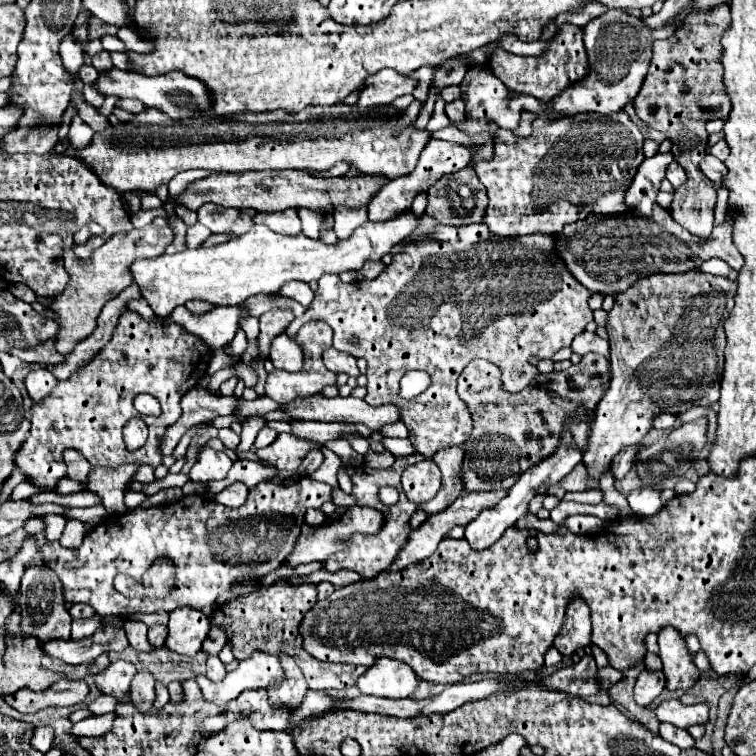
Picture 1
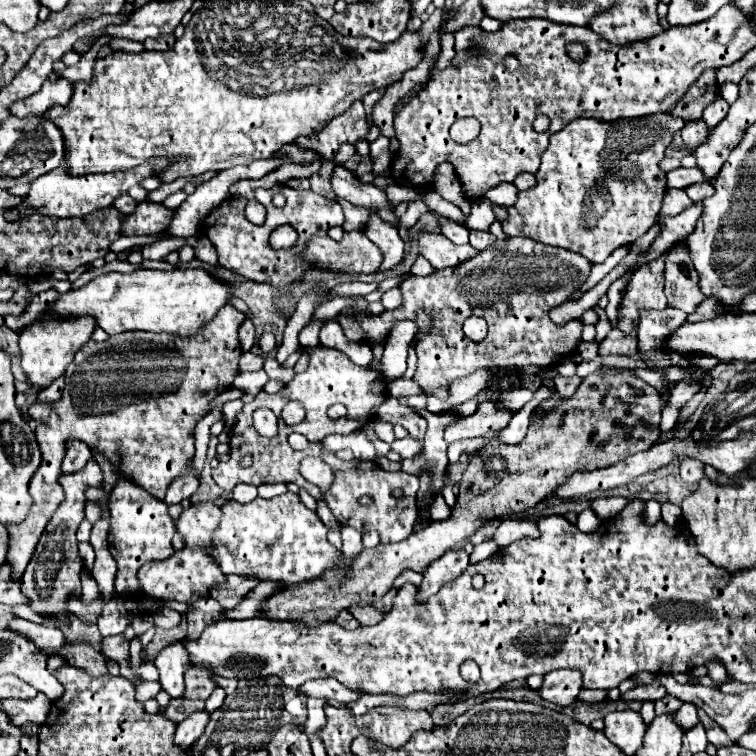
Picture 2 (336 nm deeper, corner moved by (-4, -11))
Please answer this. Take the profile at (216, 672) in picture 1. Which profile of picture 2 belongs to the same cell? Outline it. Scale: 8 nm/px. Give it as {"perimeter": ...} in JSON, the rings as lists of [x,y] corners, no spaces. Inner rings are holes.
{"perimeter":[[[206,710],[192,712],[184,722],[178,724],[178,728],[176,728],[176,744],[184,746],[184,748],[190,748],[202,736],[208,720],[210,720],[210,712],[206,712]]]}

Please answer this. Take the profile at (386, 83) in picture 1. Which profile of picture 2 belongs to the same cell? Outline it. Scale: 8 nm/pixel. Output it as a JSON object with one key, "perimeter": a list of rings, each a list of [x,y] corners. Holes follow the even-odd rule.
{"perimeter":[[[354,102],[348,112],[330,120],[320,132],[298,138],[296,144],[306,150],[314,150],[324,160],[332,160],[342,144],[356,144],[368,134],[368,120],[362,102]]]}

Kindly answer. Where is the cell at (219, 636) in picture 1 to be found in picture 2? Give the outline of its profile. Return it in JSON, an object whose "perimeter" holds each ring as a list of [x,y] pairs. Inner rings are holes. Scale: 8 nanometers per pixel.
{"perimeter":[[[190,666],[190,670],[184,674],[184,680],[186,680],[184,696],[206,700],[216,688],[214,678],[216,674],[210,666]]]}

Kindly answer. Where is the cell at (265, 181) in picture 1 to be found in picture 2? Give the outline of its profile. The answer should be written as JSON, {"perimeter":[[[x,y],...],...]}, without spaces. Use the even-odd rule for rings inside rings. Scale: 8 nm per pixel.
{"perimeter":[[[140,202],[134,214],[126,216],[124,220],[124,234],[156,234],[170,226],[176,210],[166,208],[164,204],[156,202]]]}

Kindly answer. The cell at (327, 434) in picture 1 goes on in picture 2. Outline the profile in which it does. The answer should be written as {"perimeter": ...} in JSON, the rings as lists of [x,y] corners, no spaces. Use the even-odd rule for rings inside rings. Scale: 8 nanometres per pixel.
{"perimeter":[[[406,436],[402,440],[394,440],[390,446],[394,452],[398,452],[402,458],[412,458],[414,454],[418,454],[418,444],[414,442],[414,438]]]}

